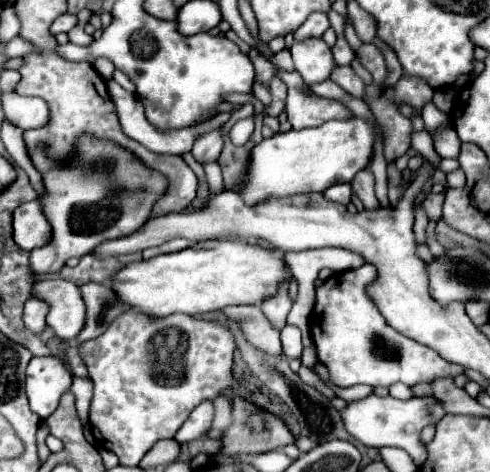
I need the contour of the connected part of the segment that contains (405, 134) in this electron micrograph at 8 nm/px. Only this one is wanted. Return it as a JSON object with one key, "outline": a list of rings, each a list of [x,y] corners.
{"outline":[[[401,75],[401,79],[393,85],[393,87],[387,87],[385,93],[373,101],[369,101],[369,107],[373,111],[373,115],[377,117],[377,121],[383,131],[383,145],[384,156],[388,163],[395,161],[397,158],[403,156],[410,148],[411,133],[413,131],[411,121],[405,116],[401,116],[399,107],[401,105],[413,105],[417,109],[423,107],[425,101],[431,101],[433,99],[433,89],[429,83],[425,83],[423,79],[419,77],[411,77],[411,75]]]}

